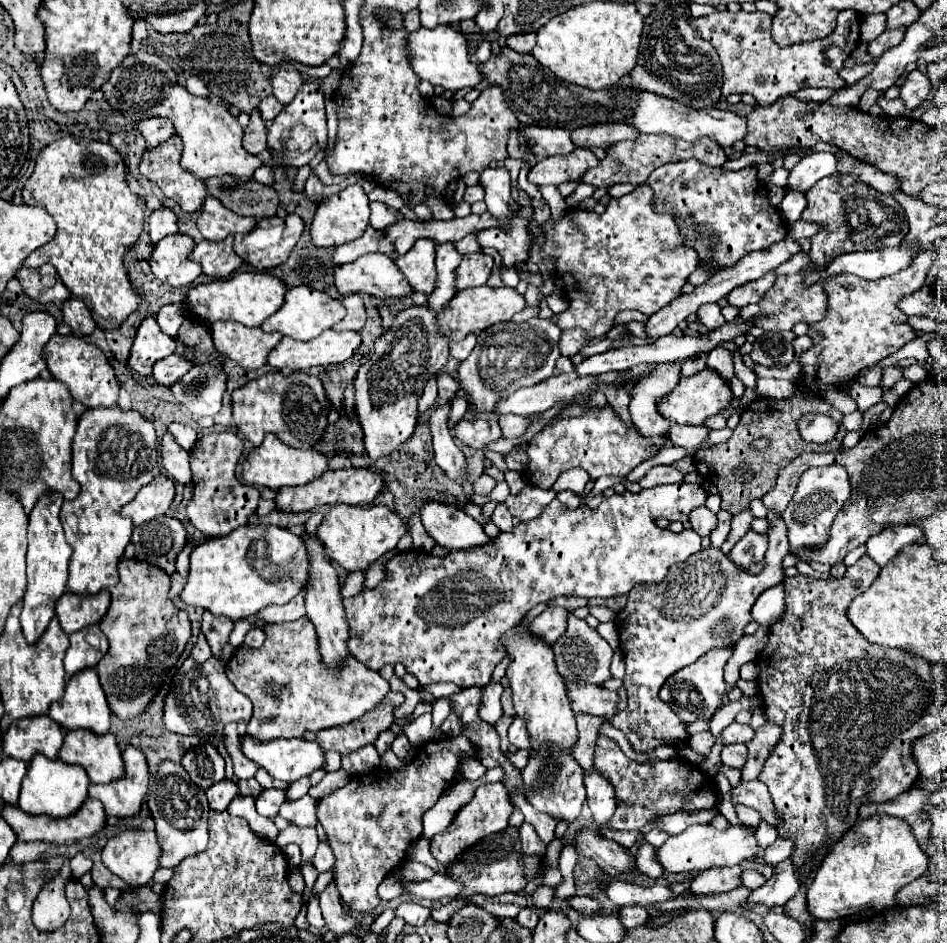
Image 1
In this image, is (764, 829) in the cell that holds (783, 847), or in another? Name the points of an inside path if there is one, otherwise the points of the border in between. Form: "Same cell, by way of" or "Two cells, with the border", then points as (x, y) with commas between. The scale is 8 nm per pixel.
Two cells, with the border (762, 859), (765, 855), (766, 848), (768, 846), (771, 846), (779, 836)

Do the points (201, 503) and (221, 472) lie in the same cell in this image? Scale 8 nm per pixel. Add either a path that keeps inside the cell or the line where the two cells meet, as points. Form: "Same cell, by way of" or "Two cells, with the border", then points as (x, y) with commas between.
Same cell, by way of (208, 485)

